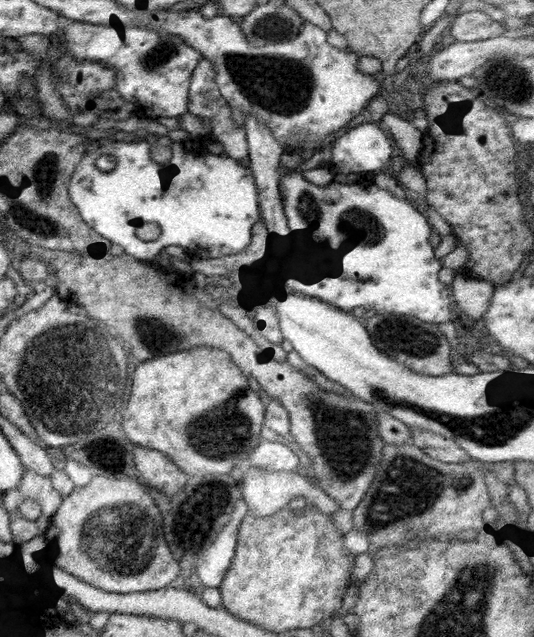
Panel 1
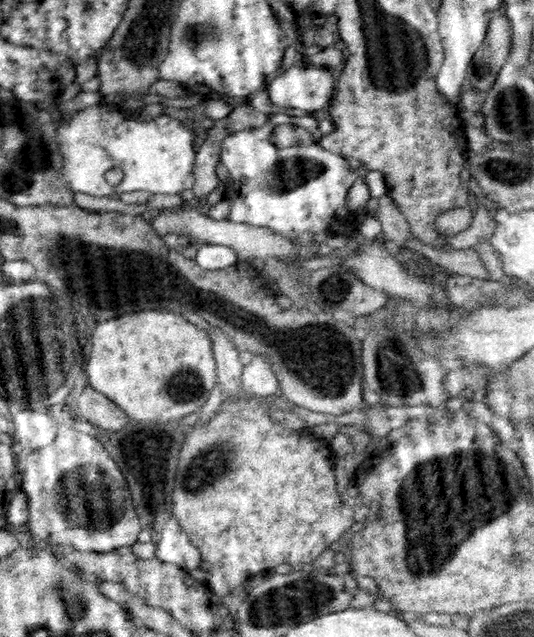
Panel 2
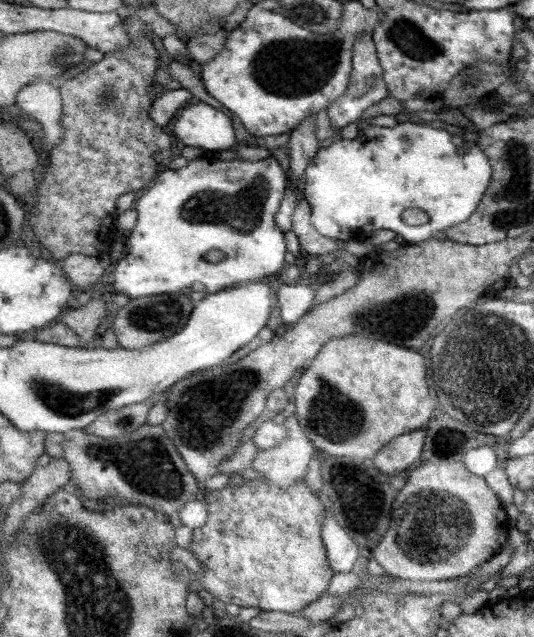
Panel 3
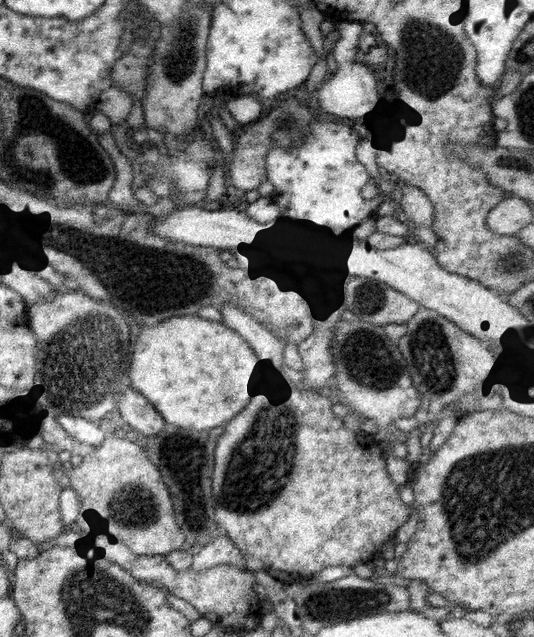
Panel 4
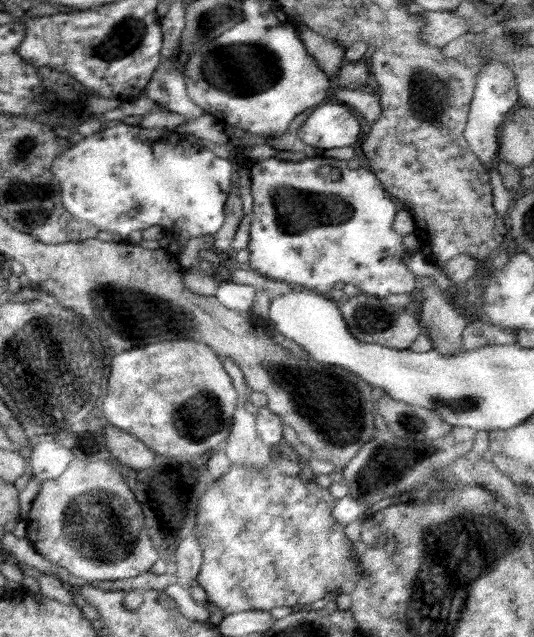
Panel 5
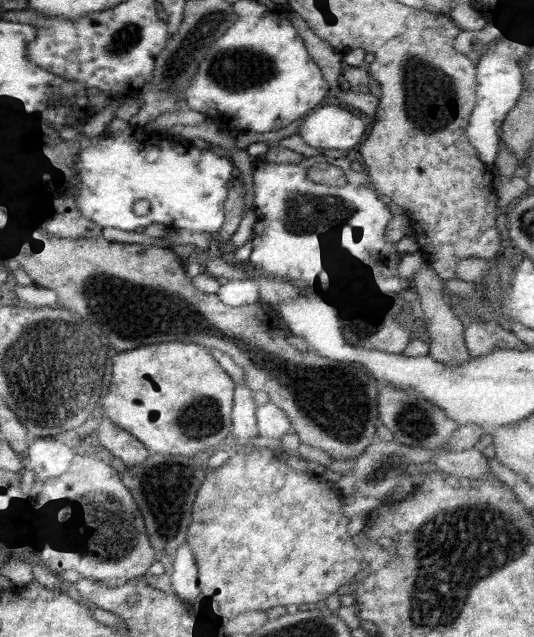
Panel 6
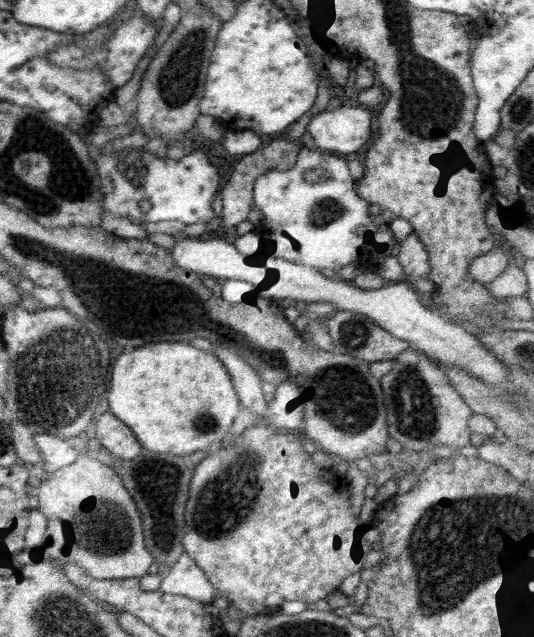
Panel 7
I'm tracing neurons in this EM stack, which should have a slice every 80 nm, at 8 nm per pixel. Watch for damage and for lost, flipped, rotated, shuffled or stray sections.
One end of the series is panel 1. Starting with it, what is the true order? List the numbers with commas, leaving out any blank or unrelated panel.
1, 3, 5, 6, 2, 7, 4

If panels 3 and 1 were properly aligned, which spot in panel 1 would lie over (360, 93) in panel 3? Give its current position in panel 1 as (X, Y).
(209, 109)

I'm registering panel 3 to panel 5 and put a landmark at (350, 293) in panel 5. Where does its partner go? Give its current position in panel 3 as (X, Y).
(183, 293)

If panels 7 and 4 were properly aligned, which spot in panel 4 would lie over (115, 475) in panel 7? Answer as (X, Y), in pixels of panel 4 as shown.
(141, 454)

